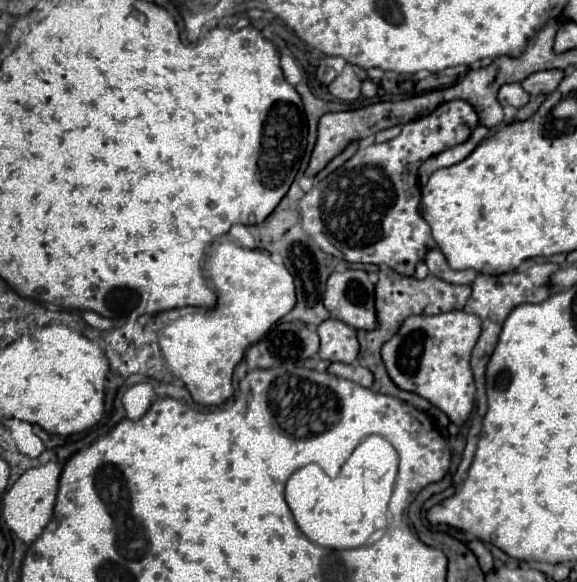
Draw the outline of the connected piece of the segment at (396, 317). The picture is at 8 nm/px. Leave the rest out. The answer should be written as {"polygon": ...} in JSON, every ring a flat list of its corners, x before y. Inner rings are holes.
{"polygon":[[381,267,379,269,379,281,375,285,377,329,371,329,371,331,359,329,357,331,357,339,361,343,361,351,359,351,359,359,357,361,375,375,375,383,373,383,371,389,377,391,377,393,383,393,383,395,397,397,397,399,401,399,405,403,411,403,413,407,417,407,421,411,427,411,431,405,421,395,403,391,403,389,395,387,395,383,391,383,391,379,387,375,387,369,383,367,383,359,381,359,379,351,381,351,383,343,387,343,387,339,391,339,391,335,395,335,395,331,401,327,405,317,409,317,409,315,437,315,437,313,443,313,443,311,463,309,463,305,467,303,469,295,471,295,471,287,469,285,451,285,447,281,435,279,435,275,427,275,423,281,419,281,415,277,399,275,397,271,391,271,389,267]]}

